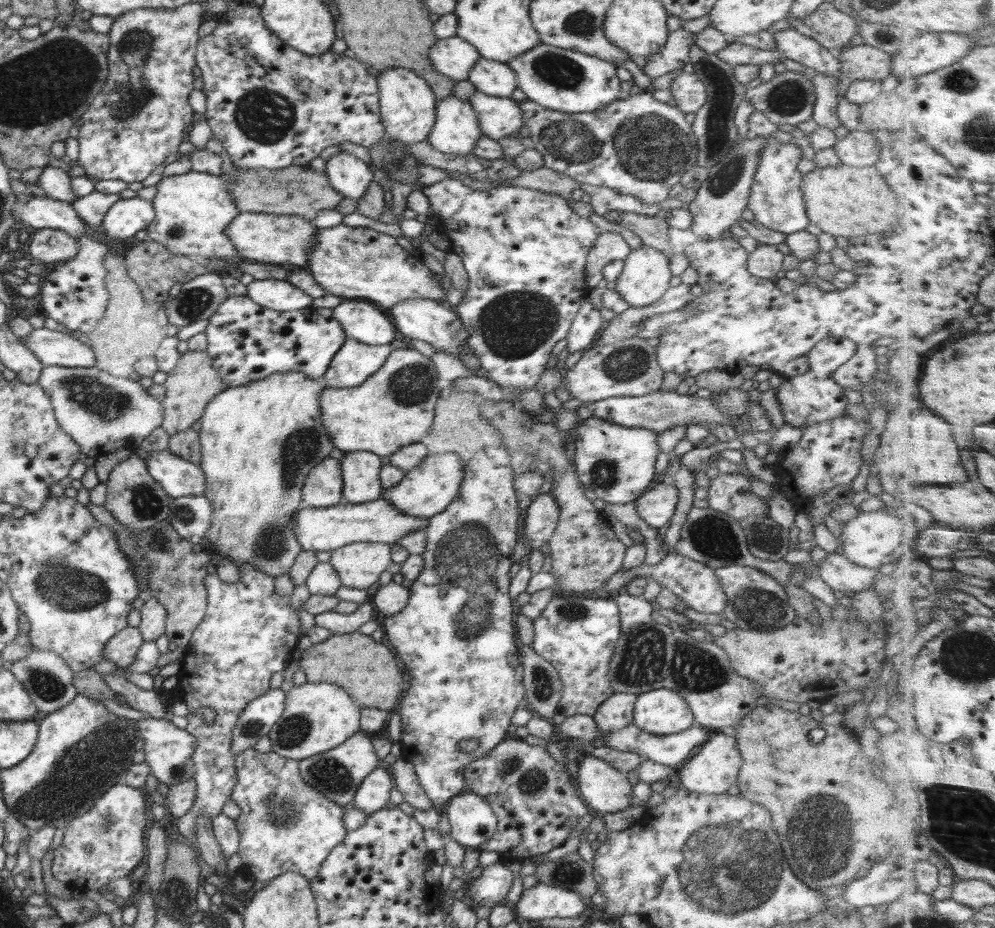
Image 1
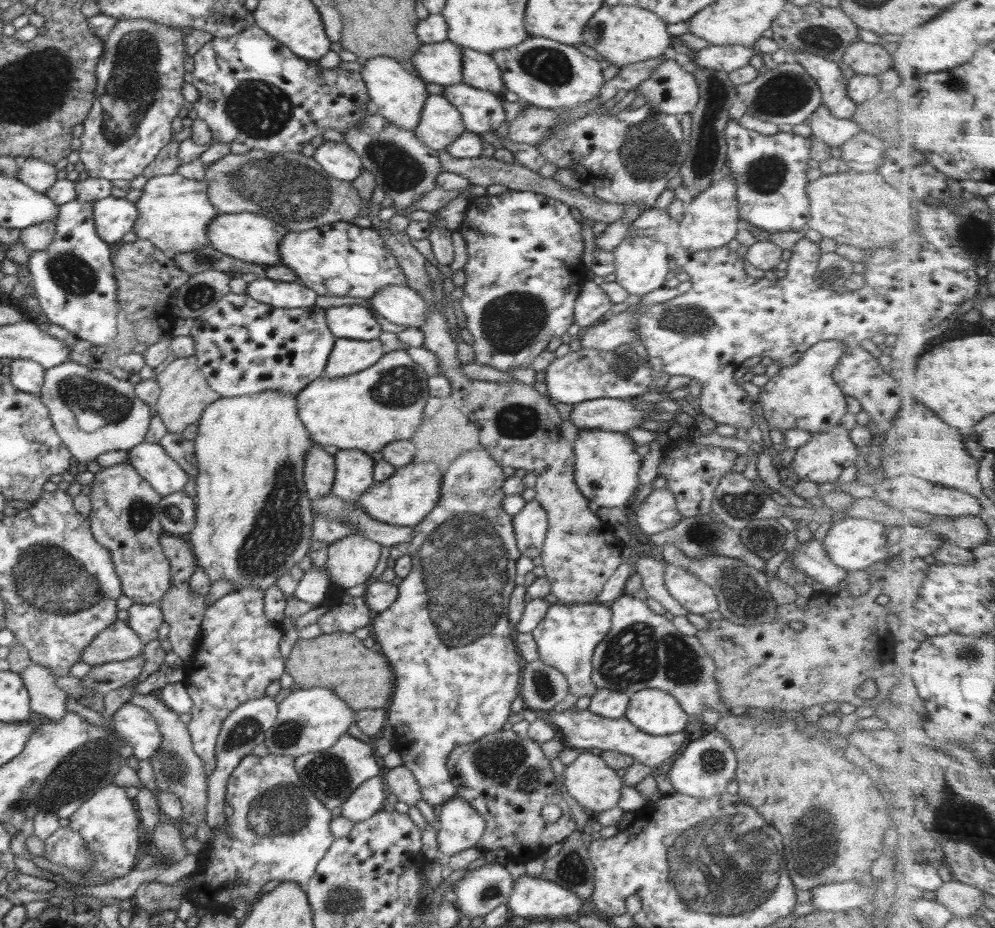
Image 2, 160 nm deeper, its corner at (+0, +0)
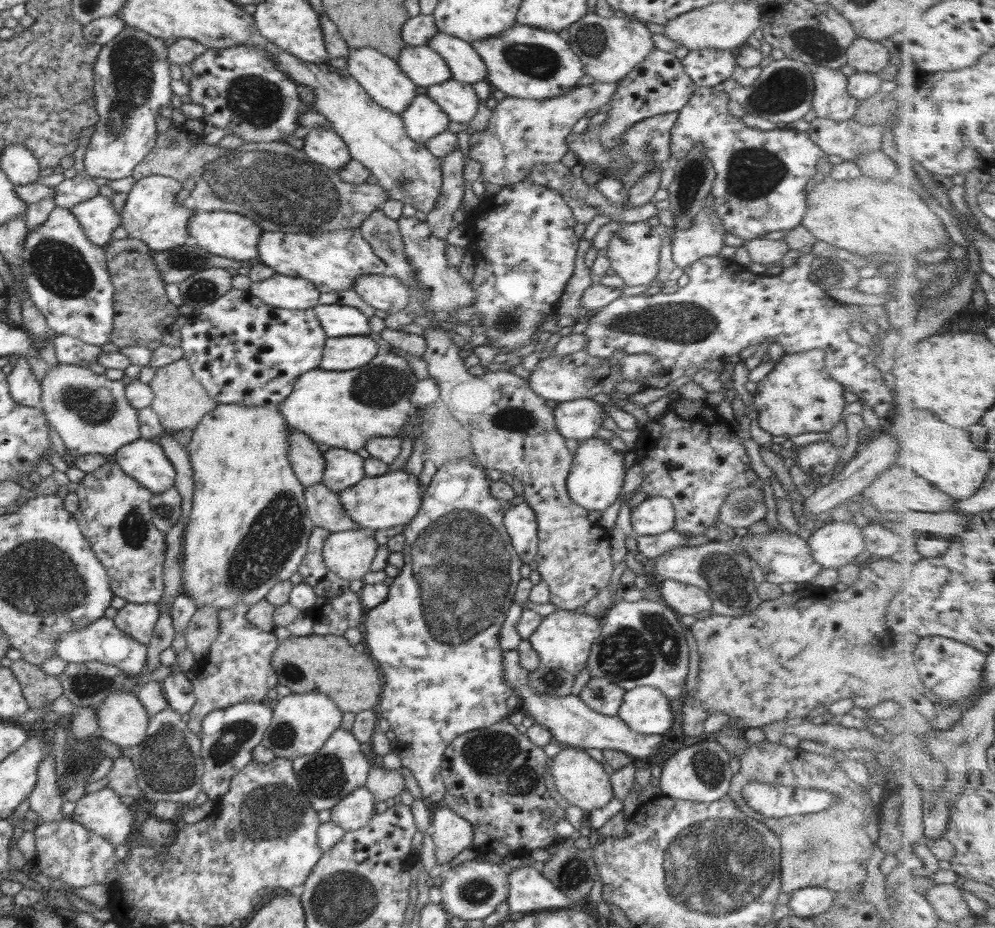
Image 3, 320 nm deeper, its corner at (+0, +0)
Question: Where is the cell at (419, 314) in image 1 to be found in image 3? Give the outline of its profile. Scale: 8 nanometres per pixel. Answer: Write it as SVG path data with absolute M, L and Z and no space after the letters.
M363 274L353 282L355 290L372 308L391 313L407 304L410 289L399 278L386 274Z

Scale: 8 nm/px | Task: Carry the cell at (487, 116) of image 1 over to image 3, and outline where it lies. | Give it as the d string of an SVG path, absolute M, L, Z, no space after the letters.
M454 79L427 87L425 94L436 101L454 123L468 124L473 120L480 102L471 84Z

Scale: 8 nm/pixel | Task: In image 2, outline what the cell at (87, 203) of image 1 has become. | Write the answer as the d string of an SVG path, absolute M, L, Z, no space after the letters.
M74 199L59 205L54 238L43 251L30 252L28 270L36 298L43 310L41 319L63 327L81 340L104 347L112 345L116 339L118 304L117 281L114 278L112 261L114 247L98 236L92 215L93 202L78 202Z

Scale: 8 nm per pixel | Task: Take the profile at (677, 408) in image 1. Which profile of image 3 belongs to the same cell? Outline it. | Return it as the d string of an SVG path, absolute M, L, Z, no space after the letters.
M588 398L560 402L553 410L555 425L559 433L566 438L582 441L595 436L595 432L604 426L603 420L607 420L608 412L604 410L604 405L594 402Z

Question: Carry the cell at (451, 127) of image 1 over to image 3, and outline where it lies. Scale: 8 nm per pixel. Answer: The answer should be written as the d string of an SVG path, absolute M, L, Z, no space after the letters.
M426 94L416 95L399 116L404 121L408 136L424 144L429 138L448 132L452 122L441 106Z

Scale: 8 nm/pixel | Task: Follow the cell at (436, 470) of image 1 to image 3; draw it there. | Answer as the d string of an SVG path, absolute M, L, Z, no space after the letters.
M405 470L389 471L387 474L374 477L365 477L349 486L348 489L337 492L345 513L355 520L361 528L378 530L394 526L406 526L422 504L423 495L420 494L418 476L408 474Z

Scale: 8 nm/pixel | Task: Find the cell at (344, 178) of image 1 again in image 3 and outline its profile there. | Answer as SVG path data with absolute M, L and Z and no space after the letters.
M312 128L303 138L303 153L314 162L336 171L351 158L347 144L332 129Z

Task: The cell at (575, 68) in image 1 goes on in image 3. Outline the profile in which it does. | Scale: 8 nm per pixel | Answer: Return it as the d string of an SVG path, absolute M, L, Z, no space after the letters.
M516 23L497 37L469 43L487 66L486 81L507 96L544 100L563 95L578 87L578 80L585 74L583 64L556 31Z

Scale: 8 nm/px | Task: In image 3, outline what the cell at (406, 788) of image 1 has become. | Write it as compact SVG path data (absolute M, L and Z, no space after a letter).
M368 742L361 743L361 751L370 763L368 778L365 787L372 793L376 803L385 802L388 798L400 795L404 786L404 777L400 770L385 769L375 756Z

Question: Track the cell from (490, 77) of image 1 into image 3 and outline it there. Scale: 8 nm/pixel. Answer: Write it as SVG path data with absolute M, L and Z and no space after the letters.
M438 31L427 40L426 46L446 61L452 79L473 84L487 78L487 66L469 42Z

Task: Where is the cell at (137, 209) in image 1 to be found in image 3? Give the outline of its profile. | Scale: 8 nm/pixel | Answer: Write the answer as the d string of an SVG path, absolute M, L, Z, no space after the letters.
M100 194L76 203L70 212L80 223L86 238L103 246L112 240L112 231L121 224L121 213L114 210L108 197Z

